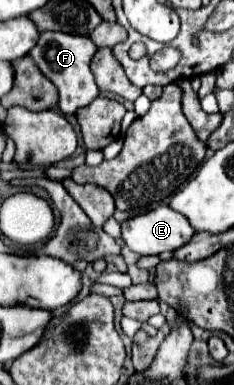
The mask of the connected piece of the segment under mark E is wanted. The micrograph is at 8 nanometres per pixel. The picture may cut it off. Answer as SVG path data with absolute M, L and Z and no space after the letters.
M159 205L147 213L129 217L121 223L123 243L139 255L161 255L165 251L175 251L195 231L187 219L175 213L169 205Z

